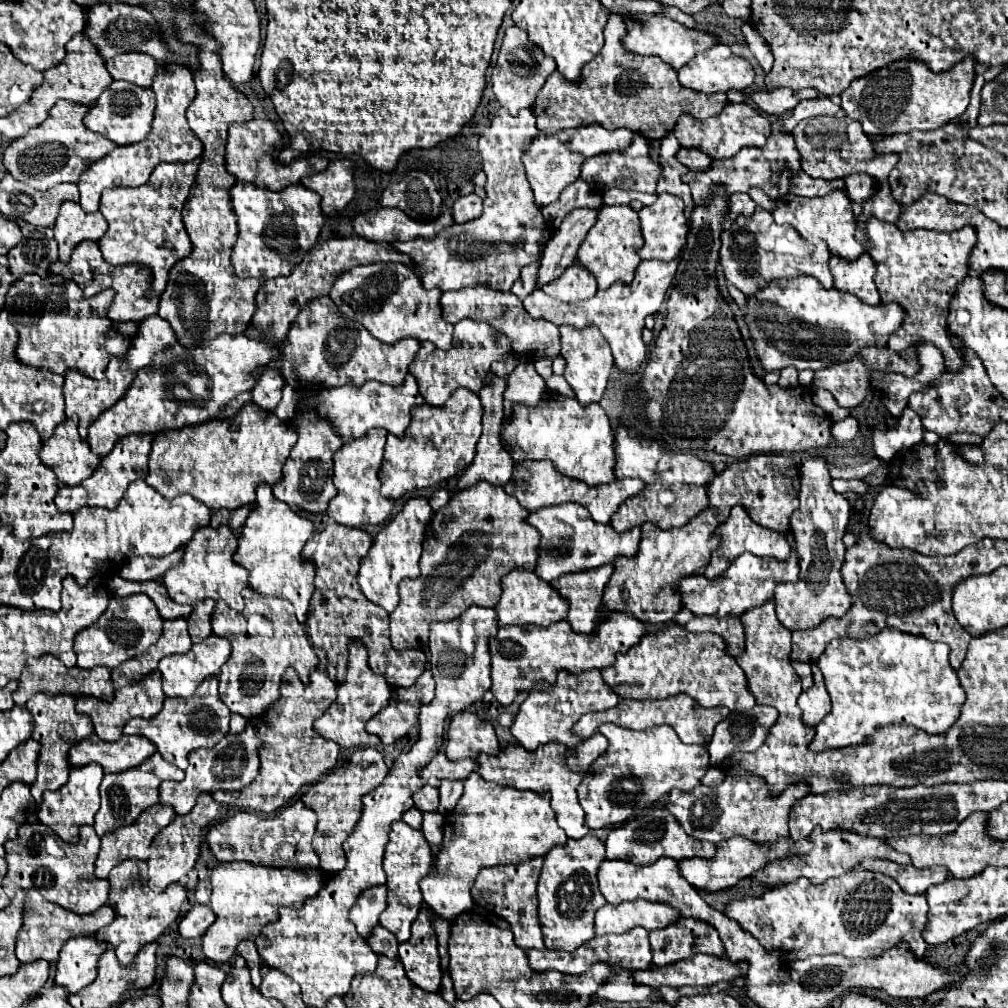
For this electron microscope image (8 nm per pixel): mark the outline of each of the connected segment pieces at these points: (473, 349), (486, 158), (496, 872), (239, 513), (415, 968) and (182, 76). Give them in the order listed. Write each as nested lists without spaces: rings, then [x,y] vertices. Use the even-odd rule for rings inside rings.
[[[461,320],[455,324],[453,332],[453,348],[451,350],[439,350],[431,342],[421,342],[419,352],[415,354],[415,360],[409,364],[409,374],[417,378],[419,394],[425,398],[429,406],[443,406],[451,392],[457,388],[469,388],[473,392],[479,392],[489,376],[489,366],[495,360],[503,360],[509,354],[509,342],[505,338],[493,338],[493,330],[485,326],[485,322],[473,322],[473,320]]]
[[[499,108],[491,126],[479,138],[479,154],[483,172],[487,174],[483,212],[479,218],[465,224],[451,224],[447,230],[437,232],[433,238],[415,238],[409,242],[393,242],[391,250],[407,254],[419,270],[425,290],[461,290],[475,284],[485,284],[493,290],[507,292],[519,278],[523,266],[533,264],[543,254],[541,234],[545,230],[543,214],[535,204],[533,190],[527,182],[521,162],[523,148],[537,134],[535,118],[529,108],[511,116],[509,110]]]
[[[531,858],[529,862],[523,862],[521,866],[493,866],[493,870],[481,870],[471,890],[473,900],[481,908],[493,912],[495,916],[511,924],[515,942],[523,950],[529,950],[529,948],[545,950],[543,936],[541,936],[541,924],[537,922],[537,892],[535,892],[541,864],[543,864],[541,858]]]
[[[255,504],[253,506],[241,506],[241,508],[237,508],[237,510],[233,510],[233,512],[229,512],[229,510],[219,510],[219,512],[213,512],[211,516],[211,526],[219,526],[219,524],[227,524],[231,530],[239,530],[243,524],[245,524],[245,520],[247,520],[247,516],[249,516],[249,512],[255,508]]]
[[[429,906],[421,908],[421,914],[417,916],[417,922],[413,922],[411,928],[411,938],[405,944],[399,944],[399,958],[401,964],[405,968],[407,978],[421,990],[427,992],[437,992],[441,986],[441,966],[439,966],[439,958],[437,958],[437,942],[433,942],[433,930],[429,930],[429,914],[435,914],[433,910],[429,910]]]
[[[161,60],[157,66],[157,74],[153,78],[151,90],[155,92],[157,108],[155,108],[155,118],[151,124],[149,136],[133,146],[123,146],[115,148],[111,154],[103,156],[101,160],[93,162],[79,178],[77,186],[81,192],[81,208],[85,212],[97,212],[99,210],[99,198],[103,188],[117,188],[117,186],[141,186],[149,180],[149,174],[153,168],[161,162],[191,162],[195,156],[201,156],[203,146],[201,140],[189,130],[185,110],[195,98],[195,82],[193,82],[193,72],[173,60]]]

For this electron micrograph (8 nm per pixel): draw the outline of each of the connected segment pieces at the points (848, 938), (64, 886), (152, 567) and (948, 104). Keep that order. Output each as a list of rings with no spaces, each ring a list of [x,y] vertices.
[[[849,872],[817,886],[807,878],[799,878],[793,884],[767,890],[761,898],[733,900],[725,914],[735,918],[743,930],[749,930],[775,956],[843,954],[847,958],[871,958],[881,956],[899,942],[907,942],[917,958],[927,952],[927,942],[921,936],[927,922],[925,896],[905,894],[897,882],[883,874]]]
[[[33,822],[33,824],[21,824],[21,830],[19,830],[19,836],[15,840],[9,840],[5,844],[5,860],[9,864],[9,872],[5,876],[5,892],[9,898],[15,896],[15,892],[19,888],[35,888],[43,894],[45,900],[69,910],[69,912],[75,912],[75,914],[93,914],[95,910],[99,910],[107,898],[109,898],[109,882],[107,880],[99,880],[93,870],[95,870],[95,860],[97,860],[97,850],[99,850],[99,836],[95,834],[93,826],[81,826],[81,838],[77,844],[63,844],[63,841],[53,834],[53,830],[45,828],[45,824],[41,822]]]
[[[183,548],[177,550],[177,554],[169,554],[169,558],[129,558],[119,570],[119,576],[129,582],[157,580],[161,574],[165,574],[165,570],[169,570],[169,566],[177,566],[177,562],[181,562],[181,552]]]
[[[965,58],[945,74],[933,74],[927,66],[921,66],[921,62],[893,62],[887,68],[853,80],[841,94],[841,108],[851,120],[863,126],[869,138],[883,134],[891,136],[895,132],[937,130],[965,112],[973,74],[973,58]]]

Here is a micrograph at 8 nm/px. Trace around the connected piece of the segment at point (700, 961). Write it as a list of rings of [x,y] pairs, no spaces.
[[[695,954],[693,958],[663,966],[633,972],[635,984],[661,988],[661,986],[713,986],[717,982],[729,982],[745,974],[745,966],[729,962],[727,958],[713,958],[707,954]]]

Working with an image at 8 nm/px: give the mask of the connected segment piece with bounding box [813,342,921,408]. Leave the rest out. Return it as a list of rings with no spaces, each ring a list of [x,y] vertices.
[[[913,342],[903,352],[891,352],[889,348],[867,348],[867,350],[861,350],[853,360],[839,362],[839,364],[833,364],[829,368],[817,370],[813,384],[817,388],[829,390],[833,394],[833,398],[839,402],[839,406],[843,406],[843,408],[855,408],[855,406],[859,406],[867,398],[867,386],[869,386],[871,374],[875,370],[879,370],[879,372],[897,372],[897,374],[903,374],[903,376],[913,376],[919,370],[917,352],[915,352],[919,344],[921,342]]]

